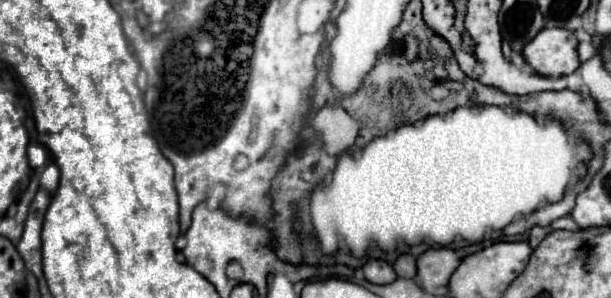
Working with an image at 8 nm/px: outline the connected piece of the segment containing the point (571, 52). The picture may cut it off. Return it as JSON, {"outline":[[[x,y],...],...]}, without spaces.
{"outline":[[[543,29],[523,49],[525,61],[545,77],[561,77],[573,73],[581,61],[577,55],[577,37],[571,29]]]}

